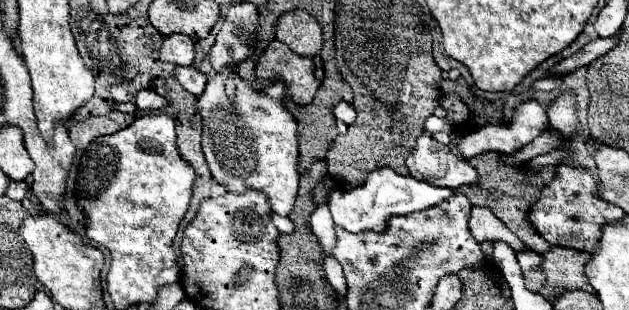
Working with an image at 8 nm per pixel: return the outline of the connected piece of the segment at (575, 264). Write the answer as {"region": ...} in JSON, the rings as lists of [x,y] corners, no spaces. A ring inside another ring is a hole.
{"region":[[[554,246],[544,254],[542,268],[546,272],[546,288],[544,290],[586,290],[594,294],[590,286],[584,264],[590,260],[590,254],[578,252],[572,248]]]}

